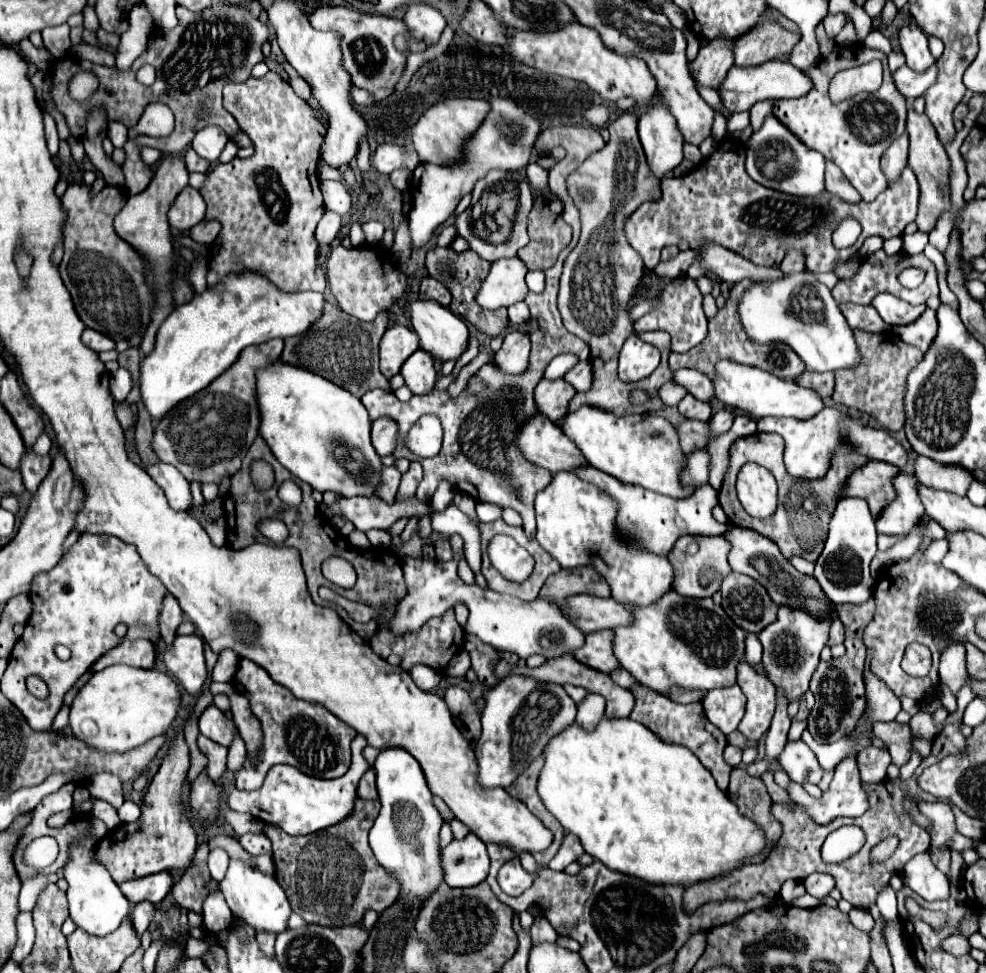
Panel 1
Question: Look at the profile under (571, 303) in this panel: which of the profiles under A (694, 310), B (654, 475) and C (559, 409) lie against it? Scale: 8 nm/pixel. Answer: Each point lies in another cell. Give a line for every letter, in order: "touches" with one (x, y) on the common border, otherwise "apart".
A: touches (670, 343)
B: touches (608, 410)
C: touches (570, 400)

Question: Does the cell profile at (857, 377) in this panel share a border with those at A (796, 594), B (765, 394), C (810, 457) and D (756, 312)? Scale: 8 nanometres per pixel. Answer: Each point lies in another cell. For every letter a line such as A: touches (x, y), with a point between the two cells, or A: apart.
A: apart
B: touches (809, 388)
C: touches (883, 428)
D: touches (845, 367)

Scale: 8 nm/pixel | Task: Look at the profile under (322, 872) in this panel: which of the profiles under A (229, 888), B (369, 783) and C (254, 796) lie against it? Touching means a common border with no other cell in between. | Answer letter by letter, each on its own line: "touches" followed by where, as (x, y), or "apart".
A: touches (284, 891)
B: touches (366, 798)
C: touches (316, 830)

